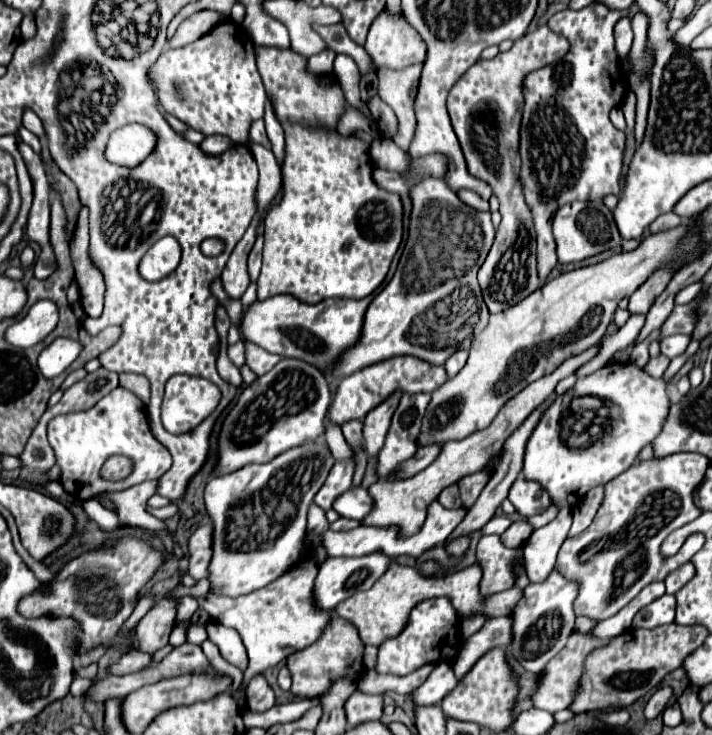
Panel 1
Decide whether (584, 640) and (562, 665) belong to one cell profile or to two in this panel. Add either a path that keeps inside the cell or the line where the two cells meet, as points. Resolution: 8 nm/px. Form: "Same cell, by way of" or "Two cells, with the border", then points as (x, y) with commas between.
Same cell, by way of (572, 656)

